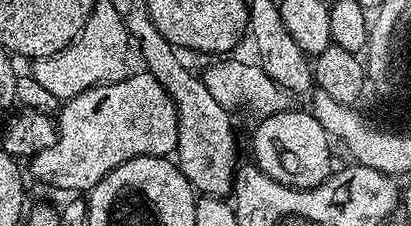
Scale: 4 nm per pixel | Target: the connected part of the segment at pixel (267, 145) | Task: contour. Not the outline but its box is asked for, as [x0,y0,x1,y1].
[251,108,333,190]

